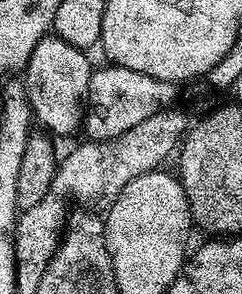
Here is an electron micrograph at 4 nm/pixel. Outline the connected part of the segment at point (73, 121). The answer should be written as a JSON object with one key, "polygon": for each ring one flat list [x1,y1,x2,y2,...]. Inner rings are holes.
{"polygon":[[54,36,43,38,33,56,29,56,21,71,23,90,36,123,55,134,71,134,83,124,83,112,87,96,87,85,93,73,93,65,87,59,86,49,69,44]]}

